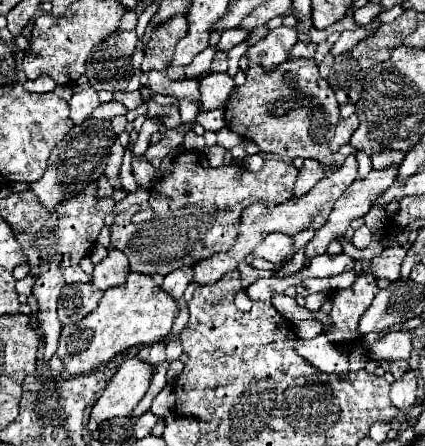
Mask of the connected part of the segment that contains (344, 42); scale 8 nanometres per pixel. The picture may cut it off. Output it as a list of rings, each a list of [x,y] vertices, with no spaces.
[[[378,17],[376,19],[372,19],[370,23],[366,23],[366,25],[360,25],[358,29],[354,29],[354,31],[344,31],[344,33],[340,33],[340,39],[332,45],[332,55],[336,57],[336,55],[340,55],[342,51],[348,51],[350,47],[354,47],[358,41],[362,41],[366,35],[368,35],[368,29],[374,25],[374,21],[378,21]]]

